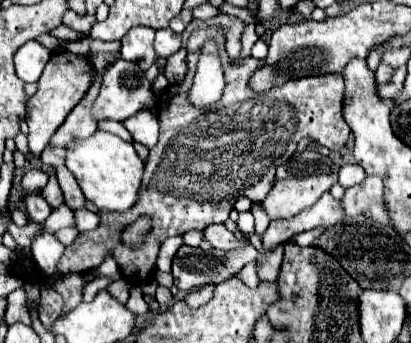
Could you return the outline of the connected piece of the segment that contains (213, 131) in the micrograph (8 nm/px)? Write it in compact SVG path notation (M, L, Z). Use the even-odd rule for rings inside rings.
M209 26L209 28L197 28L191 32L187 40L187 74L185 80L179 84L171 84L165 94L159 96L157 102L157 118L159 118L159 142L149 148L149 156L145 162L145 174L143 182L139 188L139 198L135 206L127 212L97 212L101 222L95 230L91 232L81 232L77 240L65 248L65 254L59 260L59 274L85 274L91 268L99 266L109 254L115 258L119 264L121 274L133 284L141 284L151 276L151 270L155 272L155 260L159 254L159 246L165 238L169 236L181 236L189 230L205 230L211 224L223 224L229 218L229 212L239 196L247 196L253 202L261 202L267 192L271 190L271 184L275 180L275 168L283 162L287 162L295 152L297 144L301 138L311 136L311 138L321 138L321 144L327 144L329 150L341 150L349 138L349 126L341 116L341 98L343 98L343 78L341 74L323 74L323 76L307 76L299 80L289 80L285 86L273 88L263 94L255 94L249 90L247 80L257 70L263 62L247 56L245 60L231 64L229 56L224 50L225 36L224 29L219 26ZM207 38L217 38L219 54L223 66L225 78L227 78L227 88L223 92L223 98L205 110L197 110L187 102L187 92L193 82L193 74L197 68L197 58L203 42ZM139 216L151 216L153 218L153 230L145 238L143 248L127 248L121 244L121 228L131 224Z

